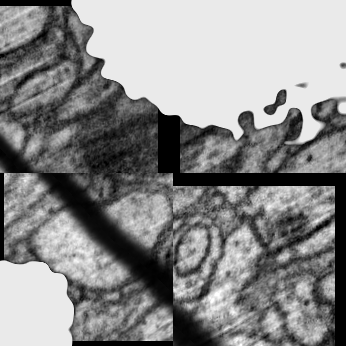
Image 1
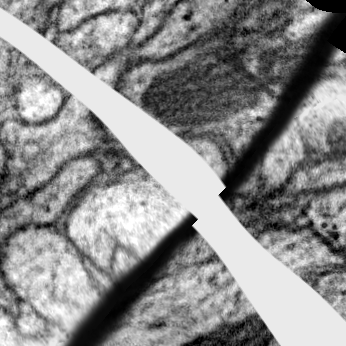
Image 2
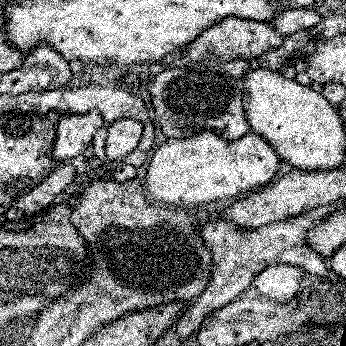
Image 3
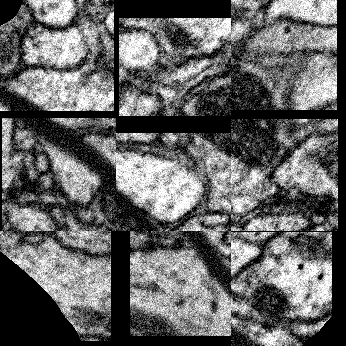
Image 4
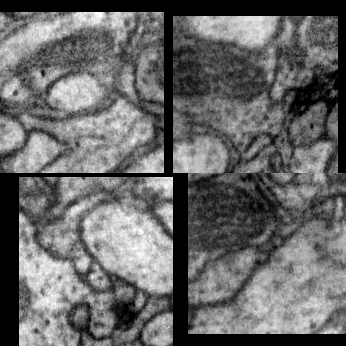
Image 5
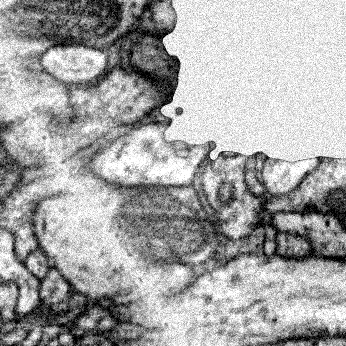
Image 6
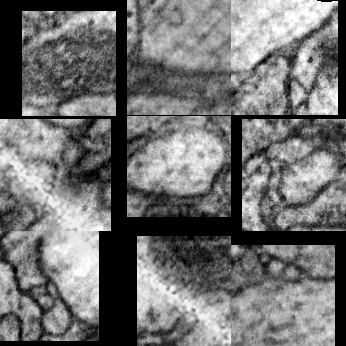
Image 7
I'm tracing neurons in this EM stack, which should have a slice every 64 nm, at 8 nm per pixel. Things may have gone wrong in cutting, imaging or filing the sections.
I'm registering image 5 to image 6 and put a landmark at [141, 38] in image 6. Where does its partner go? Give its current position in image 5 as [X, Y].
[142, 57]

